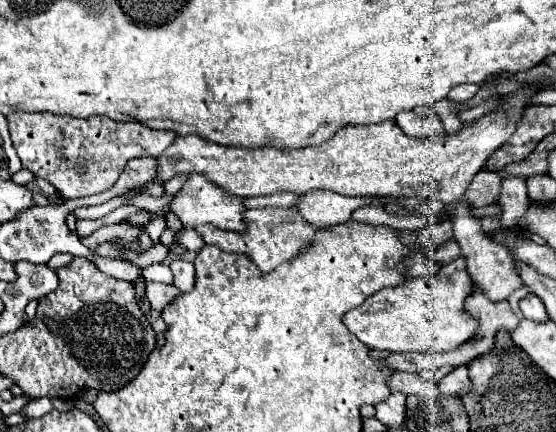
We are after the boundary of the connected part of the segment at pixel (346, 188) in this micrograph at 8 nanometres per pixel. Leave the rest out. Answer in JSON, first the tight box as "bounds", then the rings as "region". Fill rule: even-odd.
{"bounds":[154,82,538,300],"region":[[[532,82],[532,88],[526,90],[518,90],[514,94],[506,96],[506,104],[504,108],[480,118],[478,122],[472,124],[464,124],[462,130],[456,136],[446,136],[446,138],[438,138],[436,142],[428,142],[428,140],[416,140],[416,138],[408,138],[400,126],[396,122],[388,122],[388,124],[368,124],[368,126],[354,126],[348,124],[348,128],[342,128],[340,132],[336,132],[336,136],[332,136],[330,140],[326,140],[324,144],[318,146],[310,146],[310,148],[302,148],[302,150],[290,150],[290,152],[282,152],[276,148],[256,148],[256,150],[244,150],[244,148],[228,148],[228,146],[218,146],[212,144],[200,136],[176,136],[174,144],[170,144],[156,160],[156,178],[154,182],[158,184],[166,184],[170,178],[174,178],[176,174],[202,174],[206,176],[208,182],[216,184],[218,188],[222,188],[224,192],[232,194],[232,196],[262,196],[262,194],[272,194],[272,192],[298,192],[298,194],[306,194],[312,190],[330,190],[342,196],[420,196],[420,198],[432,198],[432,200],[440,200],[444,204],[446,214],[452,218],[454,224],[454,238],[462,248],[462,256],[466,258],[468,264],[468,274],[470,278],[484,290],[484,294],[490,300],[504,300],[508,298],[514,290],[522,288],[522,278],[514,266],[514,260],[510,258],[508,250],[500,244],[496,244],[486,232],[484,228],[480,228],[480,220],[472,214],[472,206],[468,204],[466,198],[462,198],[462,194],[468,190],[472,178],[484,168],[484,162],[488,160],[490,154],[494,154],[514,132],[516,122],[520,120],[522,110],[526,108],[526,100],[536,94],[538,90],[534,88],[538,86],[536,82]]]}

